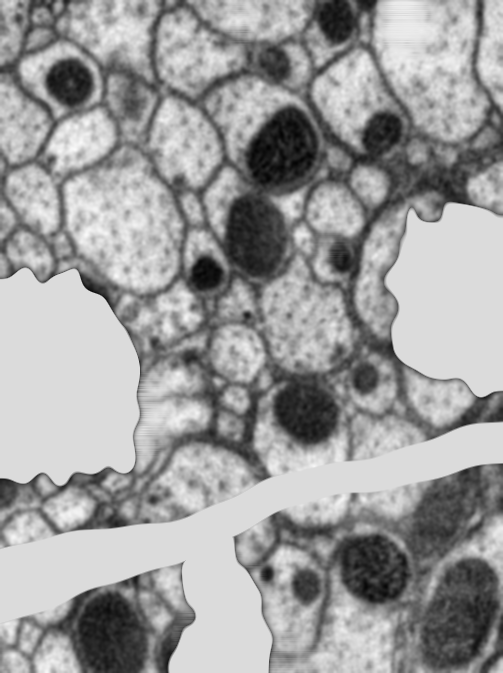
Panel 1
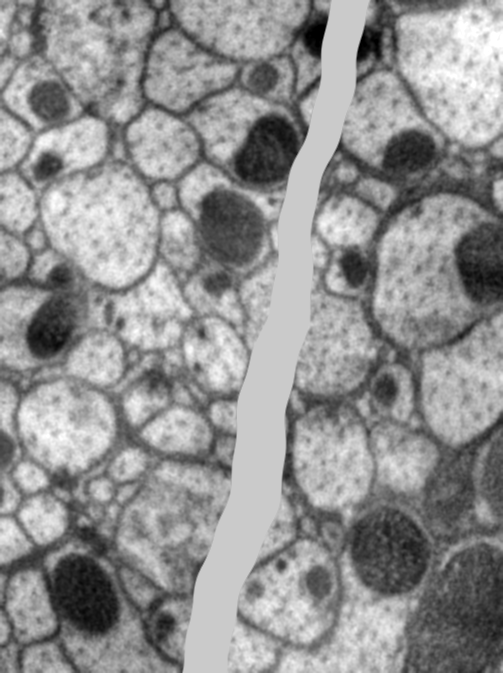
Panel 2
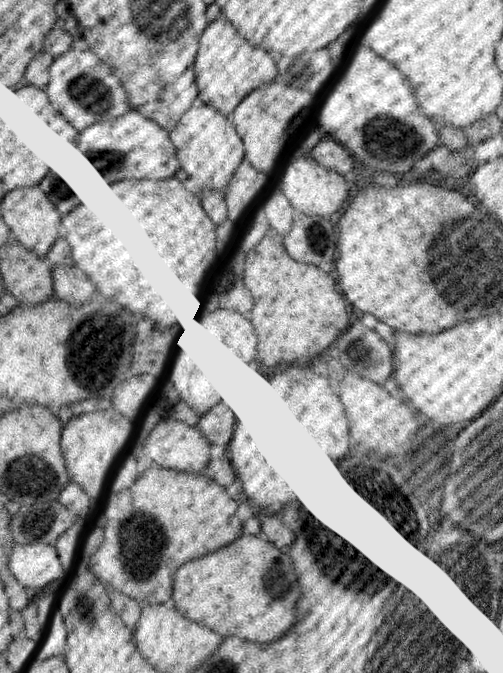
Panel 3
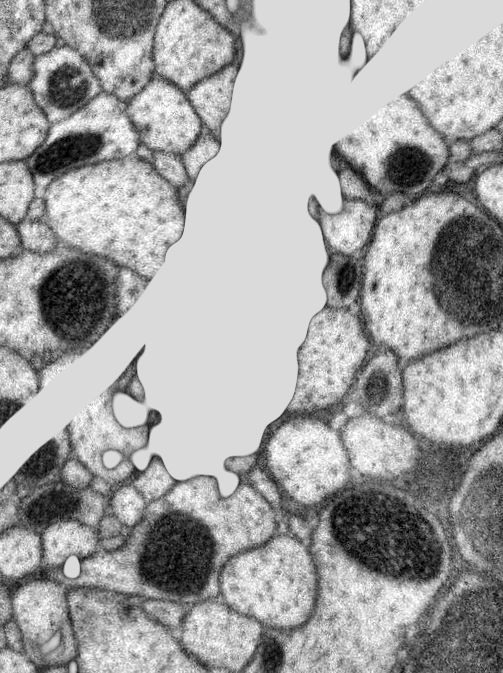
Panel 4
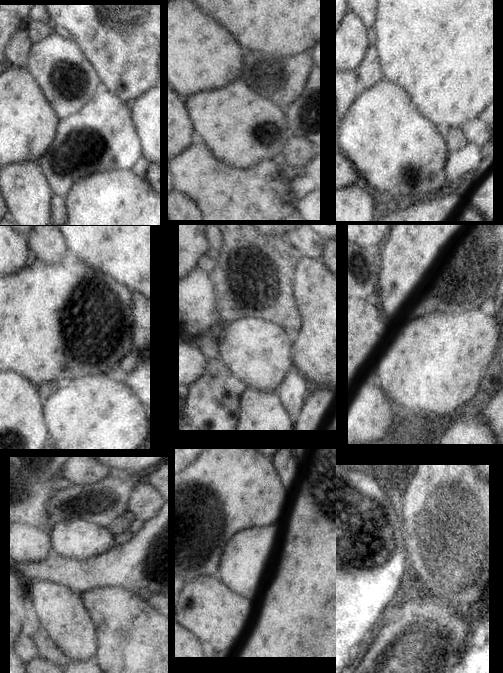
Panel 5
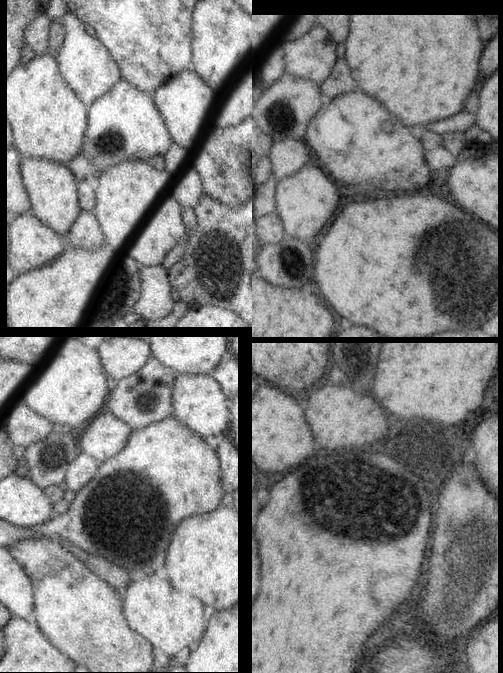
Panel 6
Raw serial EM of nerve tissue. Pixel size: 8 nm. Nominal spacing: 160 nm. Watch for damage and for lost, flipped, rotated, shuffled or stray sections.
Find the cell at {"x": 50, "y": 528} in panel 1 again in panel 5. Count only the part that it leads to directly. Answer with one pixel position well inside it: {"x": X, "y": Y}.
{"x": 22, "y": 543}

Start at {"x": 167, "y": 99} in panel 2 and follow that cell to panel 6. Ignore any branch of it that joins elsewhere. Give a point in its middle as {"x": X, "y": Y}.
{"x": 233, "y": 48}

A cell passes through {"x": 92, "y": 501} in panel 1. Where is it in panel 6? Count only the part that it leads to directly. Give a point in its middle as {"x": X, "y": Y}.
{"x": 18, "y": 500}

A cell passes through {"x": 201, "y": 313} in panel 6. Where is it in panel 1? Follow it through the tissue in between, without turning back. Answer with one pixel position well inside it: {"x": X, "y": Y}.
{"x": 239, "y": 351}

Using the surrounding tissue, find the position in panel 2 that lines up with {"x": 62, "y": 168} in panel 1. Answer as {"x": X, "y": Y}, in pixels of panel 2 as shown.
{"x": 40, "y": 180}

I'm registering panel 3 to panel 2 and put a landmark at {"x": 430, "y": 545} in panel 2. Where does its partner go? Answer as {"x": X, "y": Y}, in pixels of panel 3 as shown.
{"x": 417, "y": 527}

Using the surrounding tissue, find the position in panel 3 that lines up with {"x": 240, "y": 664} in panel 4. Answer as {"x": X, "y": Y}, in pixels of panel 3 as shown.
{"x": 186, "y": 665}

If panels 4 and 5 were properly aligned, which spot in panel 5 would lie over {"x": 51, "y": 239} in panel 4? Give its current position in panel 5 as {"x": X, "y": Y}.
{"x": 66, "y": 261}

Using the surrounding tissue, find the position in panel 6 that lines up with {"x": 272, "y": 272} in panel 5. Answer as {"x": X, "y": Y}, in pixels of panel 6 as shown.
{"x": 238, "y": 266}

